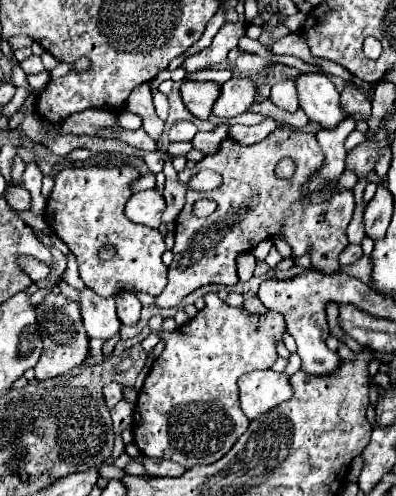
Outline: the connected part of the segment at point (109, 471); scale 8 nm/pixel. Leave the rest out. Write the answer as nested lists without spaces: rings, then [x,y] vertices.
[[[101,463],[95,466],[97,471],[99,471],[99,476],[101,478],[107,479],[117,479],[120,480],[126,474],[125,470],[119,469],[113,465],[107,465],[106,463]]]

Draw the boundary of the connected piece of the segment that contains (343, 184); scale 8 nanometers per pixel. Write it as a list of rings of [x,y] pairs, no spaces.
[[[345,169],[345,171],[343,171],[343,175],[341,175],[341,179],[337,181],[335,188],[353,189],[353,187],[355,187],[355,183],[357,183],[357,173],[355,173],[353,169]]]

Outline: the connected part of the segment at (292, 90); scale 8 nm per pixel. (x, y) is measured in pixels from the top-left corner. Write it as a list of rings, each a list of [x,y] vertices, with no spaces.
[[[281,81],[273,85],[269,99],[287,111],[295,112],[299,108],[297,90],[293,81]]]

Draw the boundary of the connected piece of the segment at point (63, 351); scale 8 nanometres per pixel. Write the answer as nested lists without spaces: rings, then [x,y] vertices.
[[[49,293],[39,305],[37,305],[37,323],[43,339],[43,353],[39,363],[35,365],[35,377],[39,381],[51,379],[57,375],[67,373],[69,369],[81,365],[89,355],[89,337],[81,325],[81,313],[79,305],[63,295]]]

